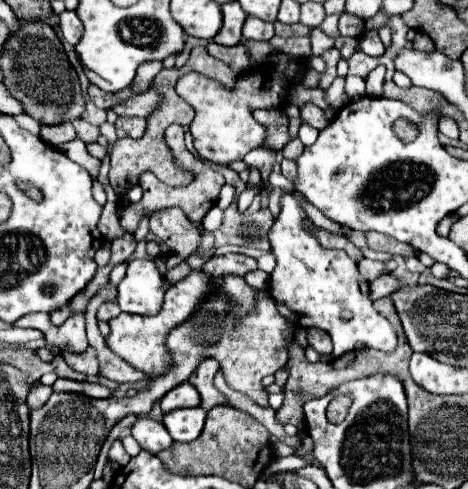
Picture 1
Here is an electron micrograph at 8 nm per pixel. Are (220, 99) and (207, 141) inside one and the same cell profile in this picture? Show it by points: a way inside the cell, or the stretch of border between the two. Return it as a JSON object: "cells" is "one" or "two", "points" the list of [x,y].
{"cells":"one","points":[[208,120]]}

